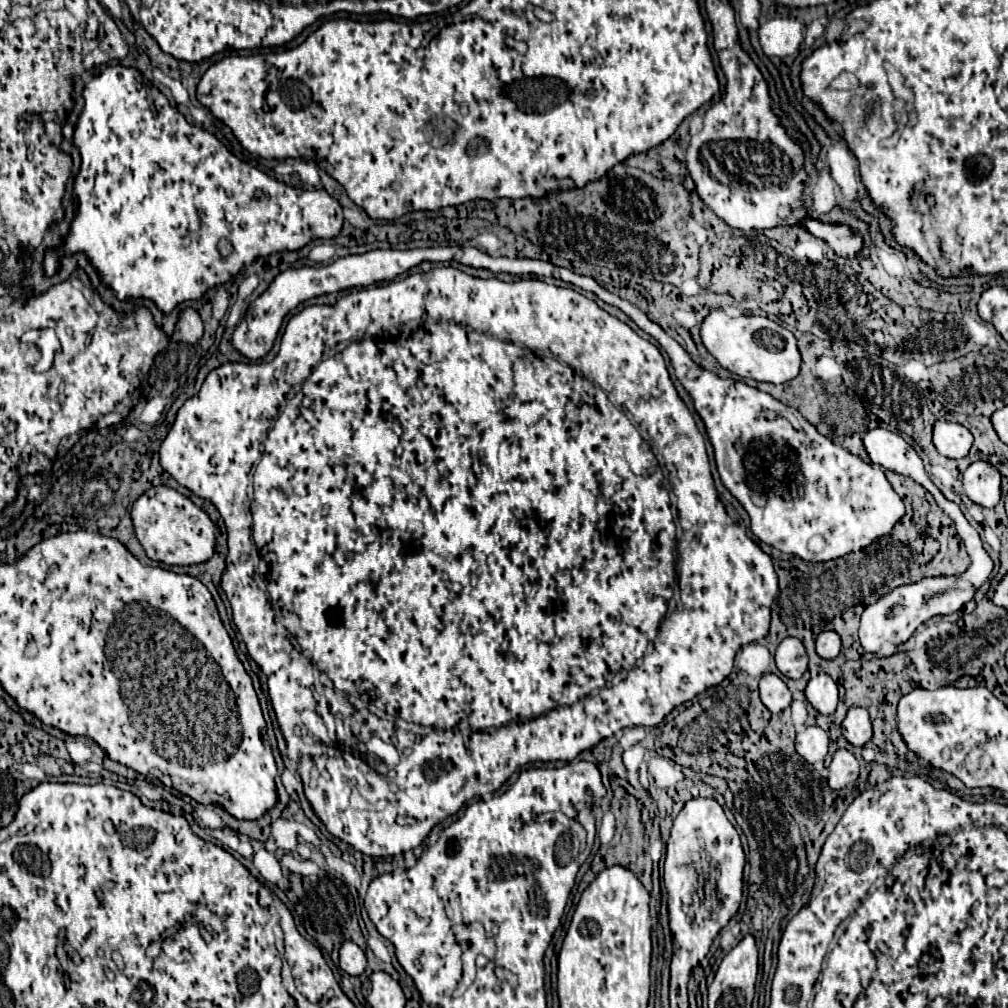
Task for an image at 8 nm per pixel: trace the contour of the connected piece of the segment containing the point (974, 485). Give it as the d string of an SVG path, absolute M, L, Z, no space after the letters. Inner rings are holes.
M972 462L964 472L964 492L984 508L996 506L1000 502L1000 472L990 462Z

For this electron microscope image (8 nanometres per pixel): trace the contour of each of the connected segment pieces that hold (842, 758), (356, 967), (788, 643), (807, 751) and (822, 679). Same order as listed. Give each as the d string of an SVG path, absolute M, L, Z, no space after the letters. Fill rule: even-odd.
M836 750L828 770L830 770L830 776L828 776L830 788L840 790L858 778L858 760L848 750Z
M350 940L342 942L342 946L340 946L340 968L344 972L348 972L350 976L360 976L366 968L364 952Z
M784 638L776 648L776 666L786 678L802 678L808 668L804 644L798 638Z
M808 726L796 734L796 752L810 764L822 762L828 754L828 734L820 726Z
M820 672L808 680L806 698L820 714L834 714L838 704L838 686L826 672Z

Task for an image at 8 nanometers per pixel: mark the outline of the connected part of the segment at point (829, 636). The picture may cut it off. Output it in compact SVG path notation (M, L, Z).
M832 630L820 632L816 638L816 652L820 658L826 658L826 660L836 658L840 652L840 636Z

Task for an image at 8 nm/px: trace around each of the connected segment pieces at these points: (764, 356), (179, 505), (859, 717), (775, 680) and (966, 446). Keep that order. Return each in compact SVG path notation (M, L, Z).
M712 310L700 324L700 336L702 344L718 360L718 364L742 378L782 384L800 372L800 352L796 338L790 330L774 320L746 314L730 318L722 310Z
M154 486L144 492L130 510L136 538L146 550L146 556L170 566L188 566L206 562L214 554L216 526L208 514L198 508L190 498L178 494L168 486Z
M852 706L842 722L842 734L852 746L864 746L872 738L872 722L866 708Z
M764 674L760 680L760 698L764 702L764 706L772 712L778 714L784 708L788 708L792 696L788 686L784 684L784 680L776 674Z
M936 422L932 430L934 448L948 458L964 458L972 446L972 434L954 422Z

